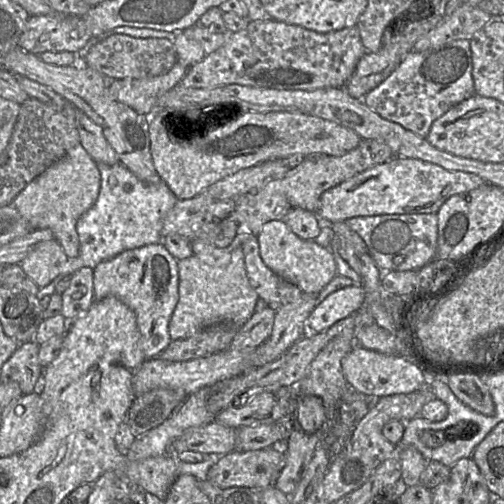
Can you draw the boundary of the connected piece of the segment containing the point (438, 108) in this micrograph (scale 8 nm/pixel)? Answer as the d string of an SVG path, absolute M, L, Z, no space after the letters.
M456 40L423 52L406 54L393 73L362 98L382 118L426 138L434 120L474 95L469 40Z

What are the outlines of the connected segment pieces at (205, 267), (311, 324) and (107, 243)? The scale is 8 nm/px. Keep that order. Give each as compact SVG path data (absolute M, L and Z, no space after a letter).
M234 249L231 256L230 262L223 265L209 265L194 254L178 260L179 299L168 325L172 341L189 338L203 328L219 322L230 322L241 326L255 312L259 296L248 280L242 249Z
M351 285L330 293L311 312L307 319L307 332L320 333L336 322L355 313L365 299L361 285Z
M97 162L101 187L96 202L81 215L76 224L80 251L77 257L68 258L61 274L49 285L39 289L38 300L55 293L56 284L83 267L94 269L100 262L123 251L162 242L163 221L178 201L163 182L146 183L135 176L122 163L109 165Z

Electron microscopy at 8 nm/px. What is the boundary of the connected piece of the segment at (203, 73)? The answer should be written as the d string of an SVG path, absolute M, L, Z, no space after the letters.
M274 19L264 20L264 21L248 21L247 25L237 31L237 32L228 32L228 37L226 42L216 51L207 54L201 61L197 62L193 66L191 66L186 75L181 79L179 85L186 88L214 88L217 86L225 85L225 84L240 84L247 85L253 87L261 87L261 88L270 88L270 89L284 89L284 90L305 90L311 91L319 88L339 88L344 87L348 80L353 75L358 62L366 53L366 49L364 48L359 29L358 27L352 26L348 28L344 28L341 30L337 30L329 33L318 33L313 30L306 29L304 27L298 25L291 25L284 22L276 21Z

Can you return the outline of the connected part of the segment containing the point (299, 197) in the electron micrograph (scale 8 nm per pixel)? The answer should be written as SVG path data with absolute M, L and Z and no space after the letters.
M362 139L356 148L341 156L327 154L306 156L287 171L283 178L283 190L291 207L318 213L319 201L323 192L374 165L390 160L394 156L393 151L385 142L376 139Z

